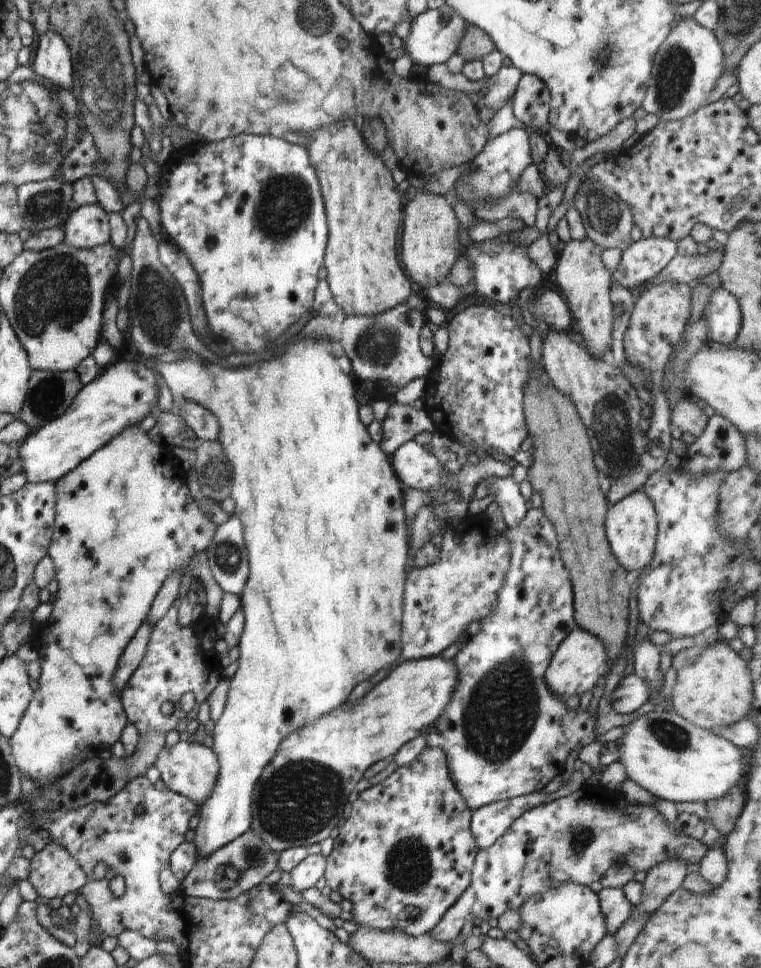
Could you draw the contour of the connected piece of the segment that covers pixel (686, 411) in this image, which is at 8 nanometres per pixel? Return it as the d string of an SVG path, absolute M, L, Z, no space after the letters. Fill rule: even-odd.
M685 395L671 410L671 426L683 434L698 438L706 428L708 417L696 405L696 400Z

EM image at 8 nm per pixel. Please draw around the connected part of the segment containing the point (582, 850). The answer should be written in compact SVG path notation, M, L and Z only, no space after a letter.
M587 782L585 786L580 788L580 790L571 792L565 797L560 797L552 801L544 802L537 807L531 808L526 811L522 816L519 816L510 828L504 832L504 834L496 841L492 846L485 849L480 849L477 852L474 866L471 872L470 886L462 893L462 896L445 912L442 916L441 921L434 925L434 928L430 930L429 935L437 941L447 943L452 939L459 936L462 926L466 919L474 920L476 917L484 919L498 918L501 914L505 914L508 909L518 910L525 902L526 899L530 897L541 895L548 888L556 888L560 883L576 883L579 885L590 885L592 882L596 882L602 878L613 864L626 864L633 871L637 872L648 872L652 870L656 865L669 861L670 859L678 859L686 864L698 864L702 857L707 853L707 848L703 845L702 841L696 840L691 836L686 836L684 833L679 833L677 830L672 829L666 821L664 815L658 811L652 805L642 806L637 804L632 804L628 802L624 792L622 790L616 790L614 788L605 788L600 783L592 784Z

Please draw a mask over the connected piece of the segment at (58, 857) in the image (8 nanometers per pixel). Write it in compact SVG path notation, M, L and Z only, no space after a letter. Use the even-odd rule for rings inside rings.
M49 840L31 861L28 881L44 899L64 898L69 892L78 893L86 884L87 876L81 866L58 843Z

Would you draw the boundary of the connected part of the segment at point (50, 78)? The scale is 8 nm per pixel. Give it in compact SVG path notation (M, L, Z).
M51 26L48 27L44 34L39 36L38 48L36 48L36 57L34 58L33 71L44 78L45 81L52 84L52 88L62 87L73 88L74 65L72 61L69 45Z

